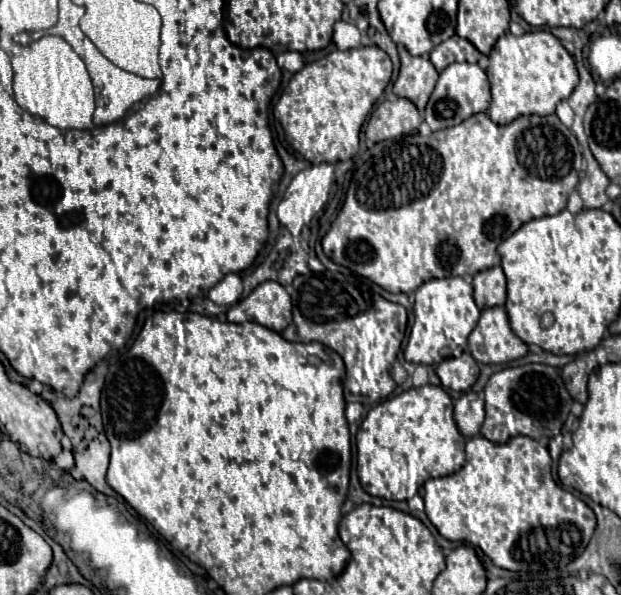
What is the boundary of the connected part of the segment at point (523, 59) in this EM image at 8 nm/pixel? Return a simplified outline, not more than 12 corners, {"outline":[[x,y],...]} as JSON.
{"outline":[[550,31],[506,33],[486,73],[490,119],[552,115],[578,85]]}

